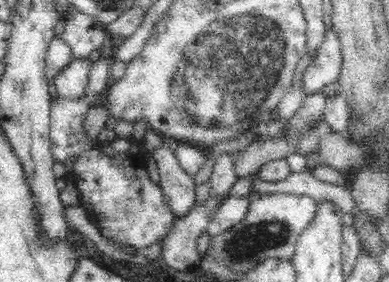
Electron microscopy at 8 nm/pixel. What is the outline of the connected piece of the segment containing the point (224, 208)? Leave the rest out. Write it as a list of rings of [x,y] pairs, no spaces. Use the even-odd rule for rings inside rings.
[[[228,194],[224,196],[219,208],[216,209],[214,219],[205,229],[206,234],[216,235],[229,230],[235,223],[238,223],[245,216],[248,207],[247,196],[240,194]]]

